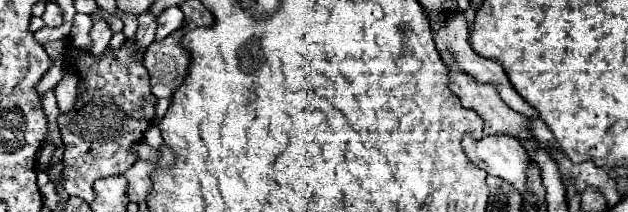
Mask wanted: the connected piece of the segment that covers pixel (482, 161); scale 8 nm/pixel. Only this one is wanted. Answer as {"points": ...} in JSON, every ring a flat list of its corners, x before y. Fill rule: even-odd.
{"points":[[467,133,463,137,463,151,479,169,505,179,521,193,525,191,529,159,527,151,517,139,511,139,507,135,489,135,473,139,471,133]]}

